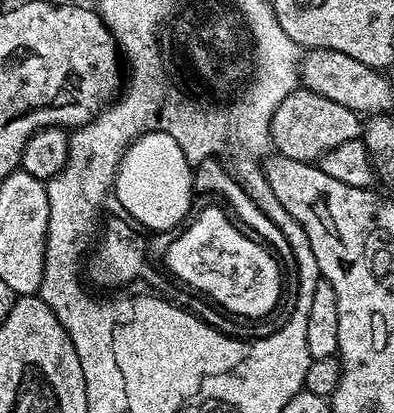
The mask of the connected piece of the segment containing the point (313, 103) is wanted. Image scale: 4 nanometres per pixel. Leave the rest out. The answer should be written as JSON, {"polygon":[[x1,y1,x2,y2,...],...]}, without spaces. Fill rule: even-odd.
{"polygon":[[300,86,289,91,277,106,271,124,271,143,285,160,316,162,344,142,361,139,360,120,361,117,346,106,330,98,322,98,322,94,314,94,309,88]]}

